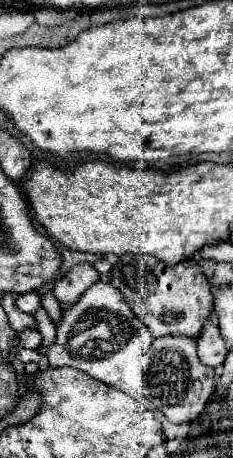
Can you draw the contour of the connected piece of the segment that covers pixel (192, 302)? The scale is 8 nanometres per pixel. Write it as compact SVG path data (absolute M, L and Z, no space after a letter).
M128 253L112 267L112 285L122 291L132 311L150 327L154 337L172 333L198 337L202 321L212 315L212 285L192 261L180 261L168 267L152 255Z

